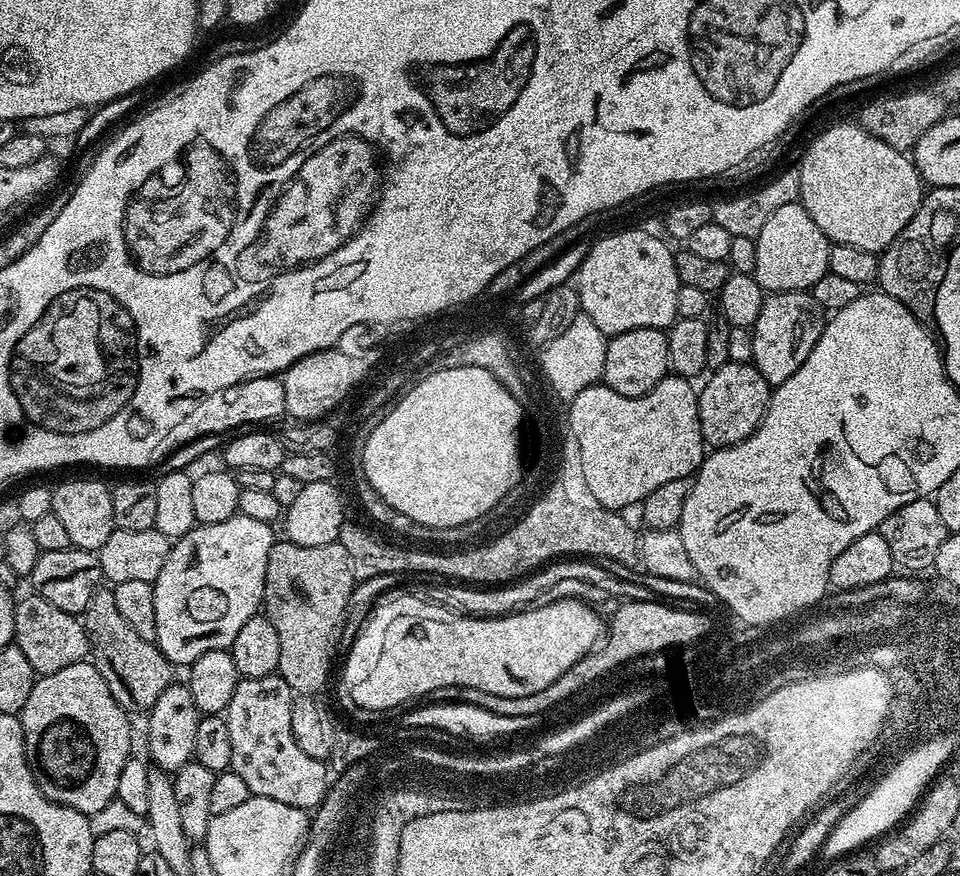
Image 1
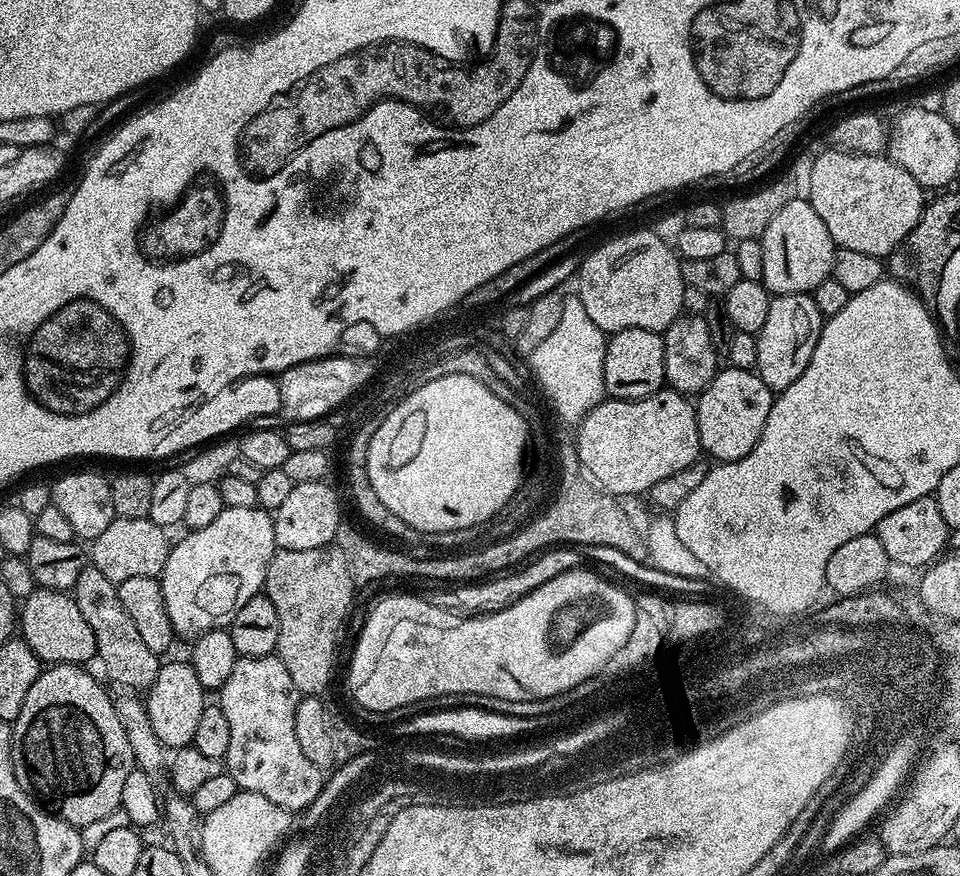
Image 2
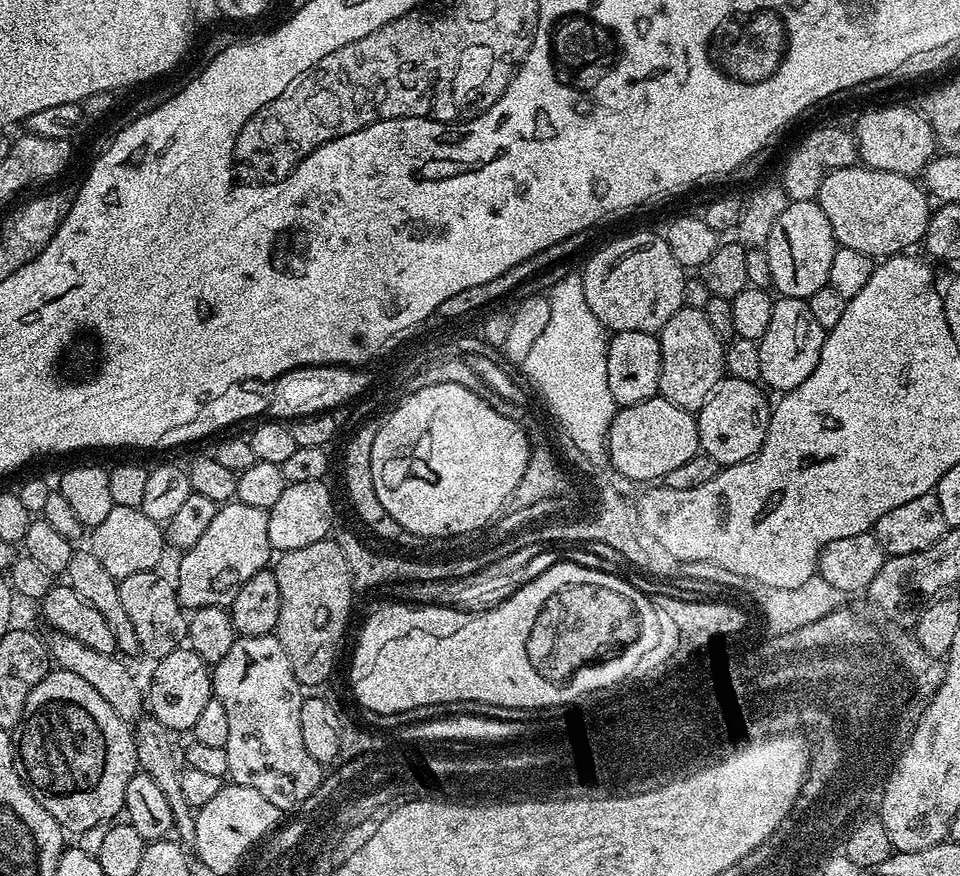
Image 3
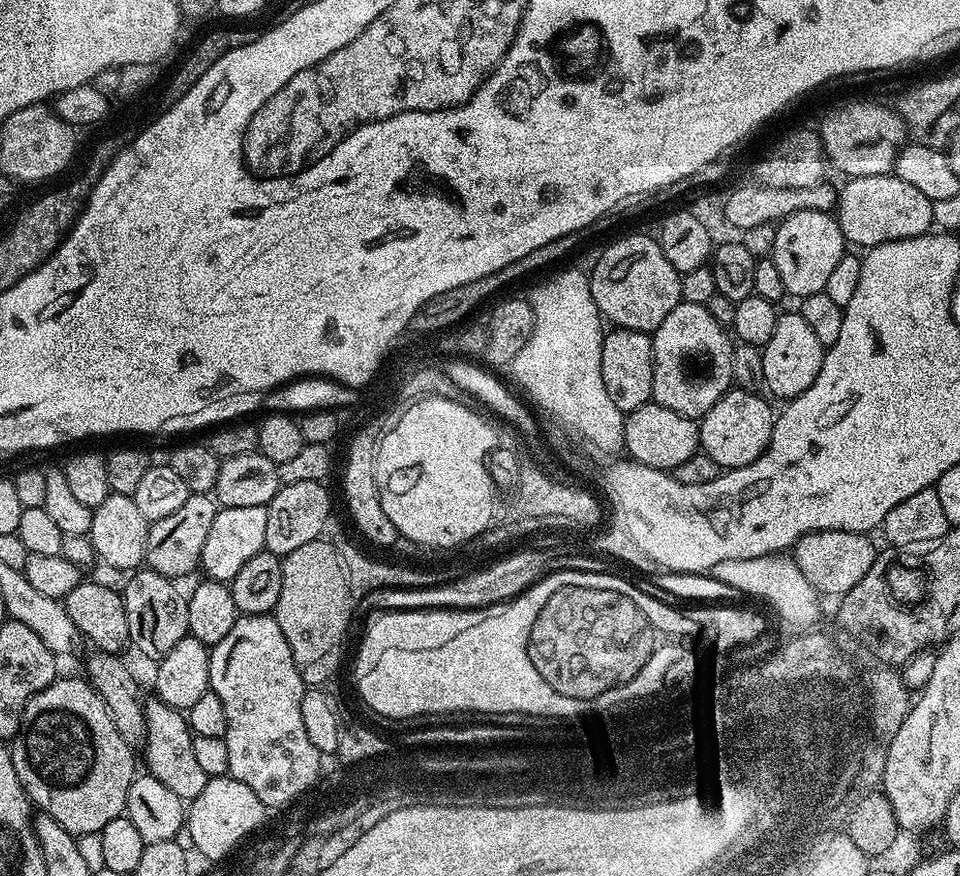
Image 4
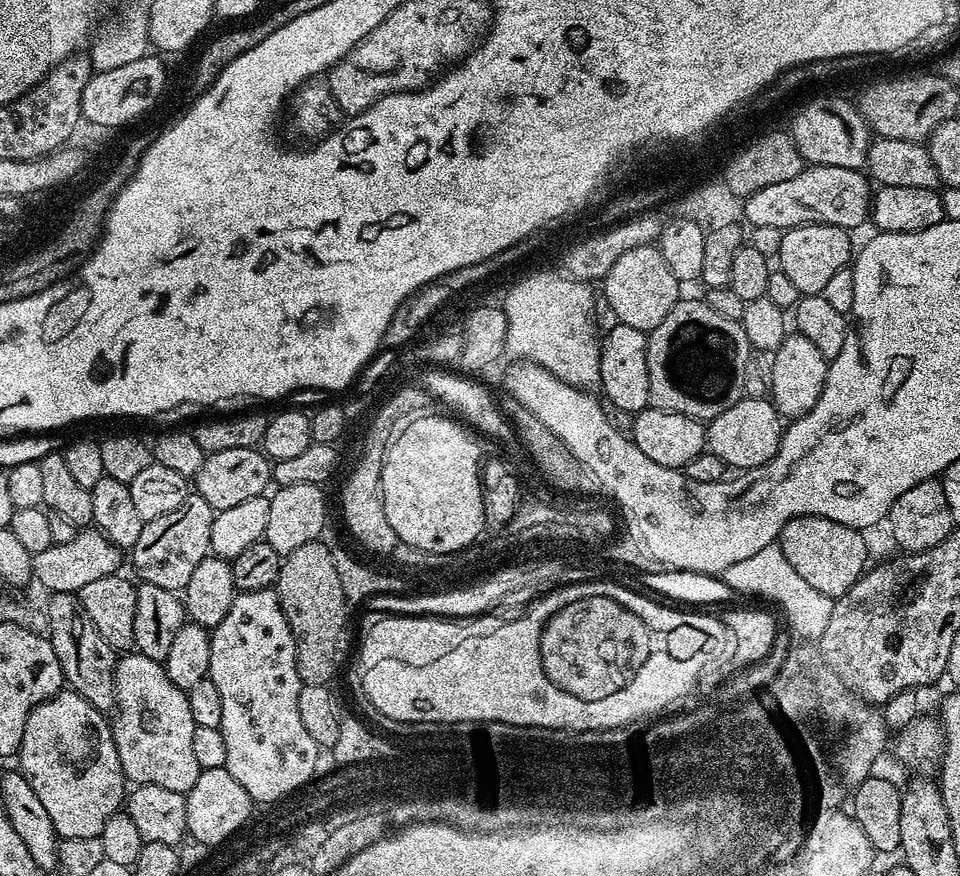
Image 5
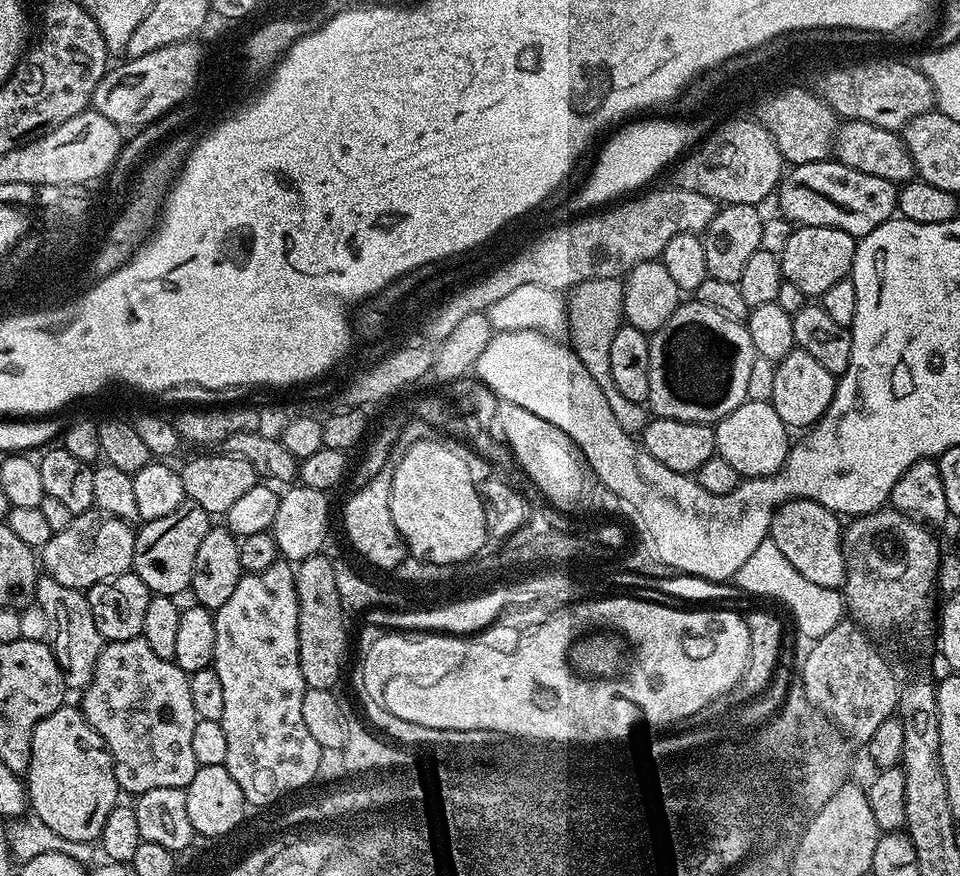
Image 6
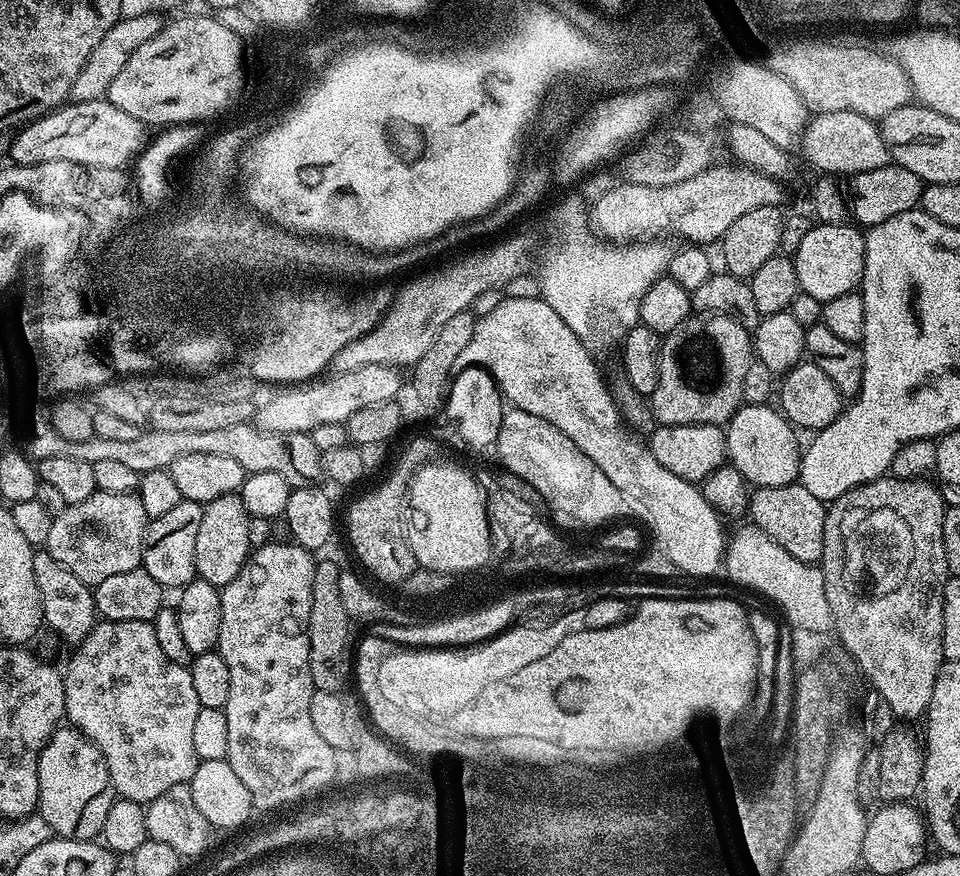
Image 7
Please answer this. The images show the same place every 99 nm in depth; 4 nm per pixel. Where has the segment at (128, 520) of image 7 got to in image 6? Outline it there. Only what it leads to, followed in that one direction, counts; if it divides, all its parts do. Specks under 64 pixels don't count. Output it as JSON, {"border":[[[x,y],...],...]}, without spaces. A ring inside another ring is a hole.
{"border":[[[99,510],[77,512],[66,530],[52,533],[50,542],[39,549],[43,571],[62,586],[87,590],[98,582],[129,572],[134,558],[136,532],[127,520],[119,520]]]}

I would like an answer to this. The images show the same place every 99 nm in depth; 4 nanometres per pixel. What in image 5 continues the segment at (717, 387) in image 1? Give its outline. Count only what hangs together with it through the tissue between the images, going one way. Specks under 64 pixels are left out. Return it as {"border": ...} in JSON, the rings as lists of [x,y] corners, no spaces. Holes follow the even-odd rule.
{"border":[[[745,398],[734,402],[730,410],[722,410],[706,424],[707,451],[718,454],[722,462],[732,470],[747,470],[762,466],[774,458],[782,435],[782,417],[772,405],[771,399]]]}

